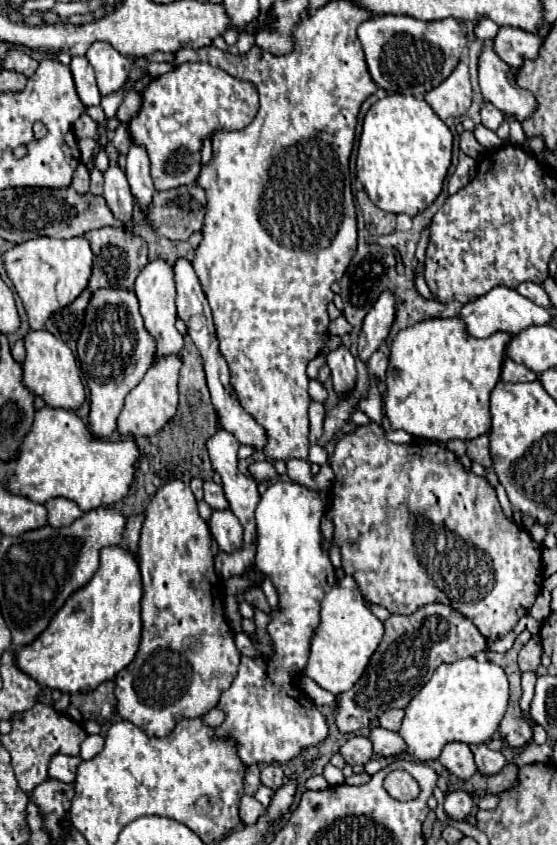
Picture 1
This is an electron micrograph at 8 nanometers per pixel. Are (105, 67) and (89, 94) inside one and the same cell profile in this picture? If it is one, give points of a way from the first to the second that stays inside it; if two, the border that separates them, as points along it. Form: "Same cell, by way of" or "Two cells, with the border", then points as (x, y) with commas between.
Two cells, with the border (86, 55), (86, 58), (89, 60), (89, 63), (92, 64), (92, 66), (94, 67), (96, 82), (98, 88), (100, 89), (100, 94), (102, 96)

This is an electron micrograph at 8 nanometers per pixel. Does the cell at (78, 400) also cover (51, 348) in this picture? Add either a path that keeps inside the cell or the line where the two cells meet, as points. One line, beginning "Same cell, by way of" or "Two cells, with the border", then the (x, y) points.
Same cell, by way of (77, 401), (69, 401)

